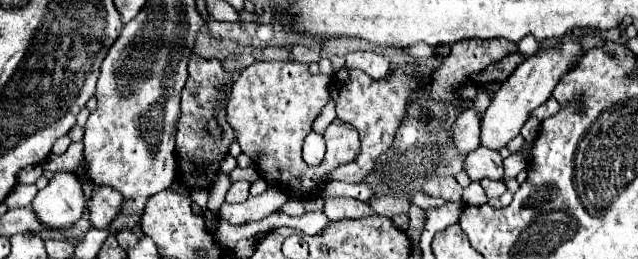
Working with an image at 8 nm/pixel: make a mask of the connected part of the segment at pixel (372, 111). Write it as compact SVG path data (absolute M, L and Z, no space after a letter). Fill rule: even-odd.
M433 55L429 59L419 61L417 69L397 69L395 73L387 75L381 81L375 81L375 79L367 77L359 69L347 69L345 67L331 79L329 93L331 93L331 99L335 99L335 103L337 103L337 117L341 121L351 123L361 135L361 155L357 157L357 161L341 165L333 173L329 173L331 181L361 183L373 171L377 157L383 155L393 143L395 131L397 131L399 123L403 121L403 117L407 113L407 101L411 101L411 97L421 93L421 89L429 83L429 75L441 63L443 63L443 59ZM417 73L421 77L417 77Z

